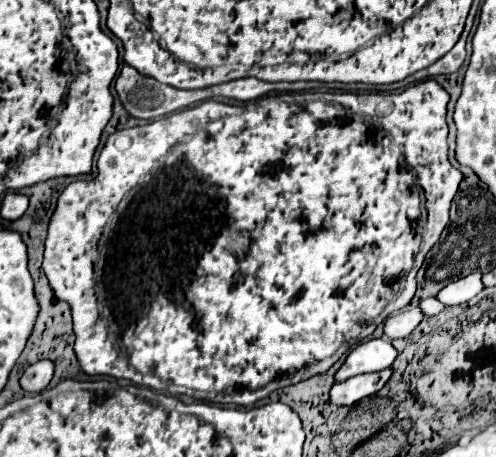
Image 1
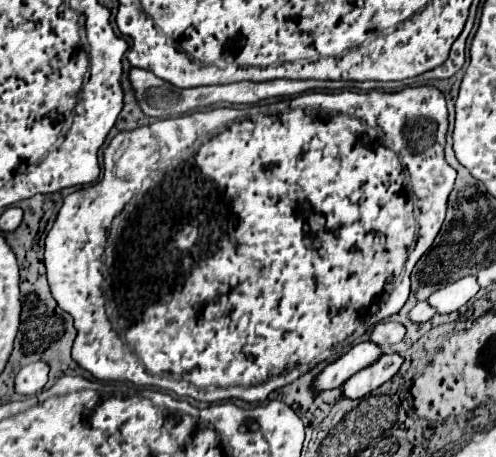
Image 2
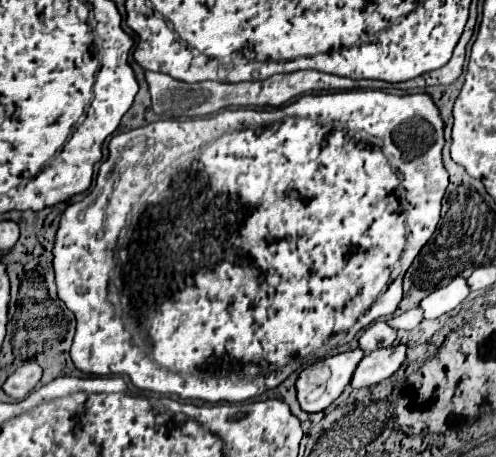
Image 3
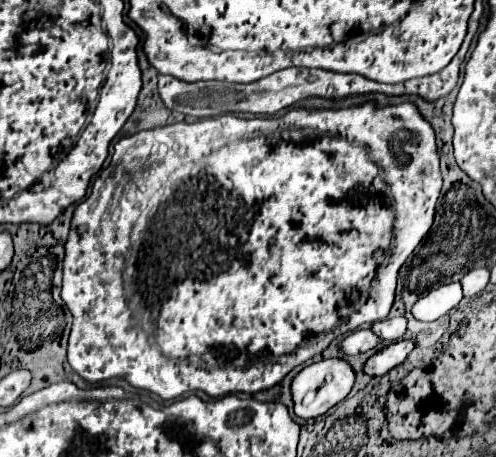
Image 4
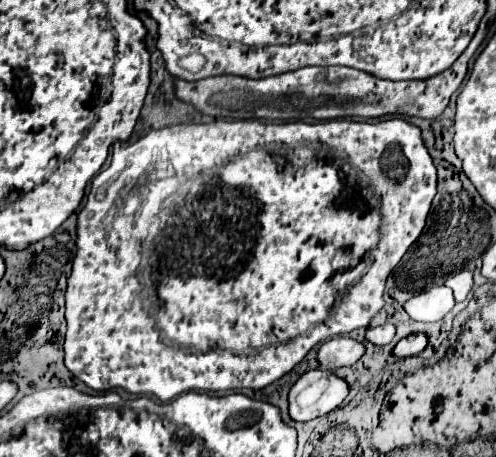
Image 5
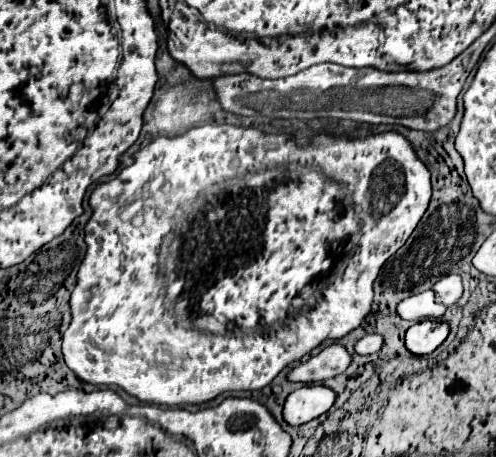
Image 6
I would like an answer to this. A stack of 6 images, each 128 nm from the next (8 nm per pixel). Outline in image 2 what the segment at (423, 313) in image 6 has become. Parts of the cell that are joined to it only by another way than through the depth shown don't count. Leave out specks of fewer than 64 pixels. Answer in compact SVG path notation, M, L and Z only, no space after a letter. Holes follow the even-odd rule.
M466 276L456 282L446 284L438 292L434 292L426 302L432 308L436 308L438 314L448 314L448 312L454 312L460 306L464 306L468 300L472 300L478 290L480 290L480 286L476 282L476 276Z

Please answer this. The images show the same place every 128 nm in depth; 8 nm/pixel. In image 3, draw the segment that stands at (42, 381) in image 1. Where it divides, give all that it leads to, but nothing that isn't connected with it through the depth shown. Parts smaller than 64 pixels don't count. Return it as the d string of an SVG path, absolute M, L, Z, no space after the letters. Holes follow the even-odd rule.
M30 362L30 364L24 364L20 368L16 368L14 374L10 374L6 378L6 382L2 384L2 390L14 398L14 400L22 400L26 398L34 386L40 382L40 376L42 376L42 370L36 362Z

